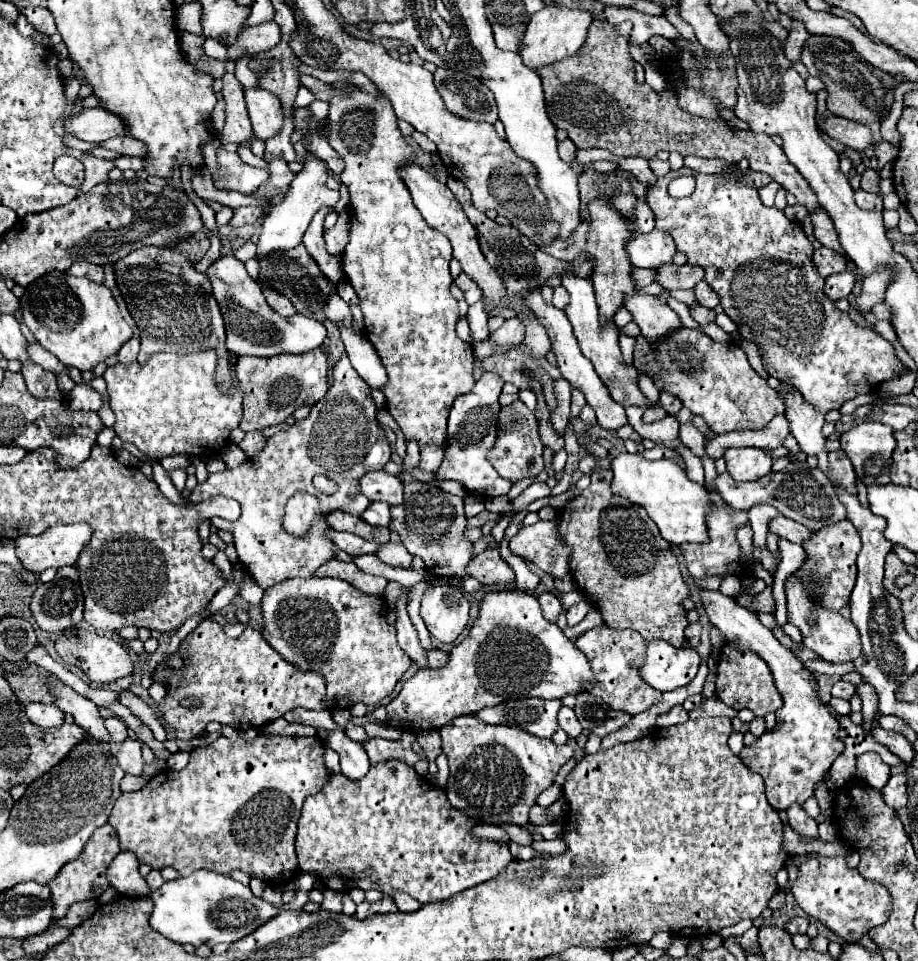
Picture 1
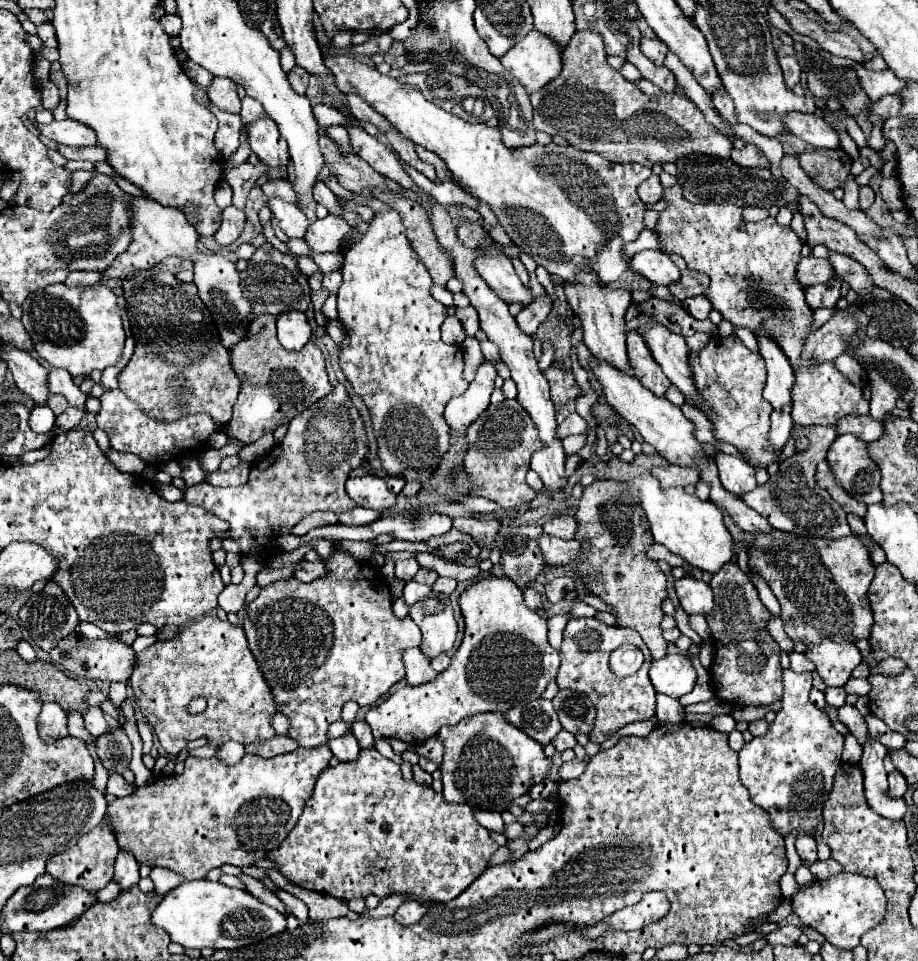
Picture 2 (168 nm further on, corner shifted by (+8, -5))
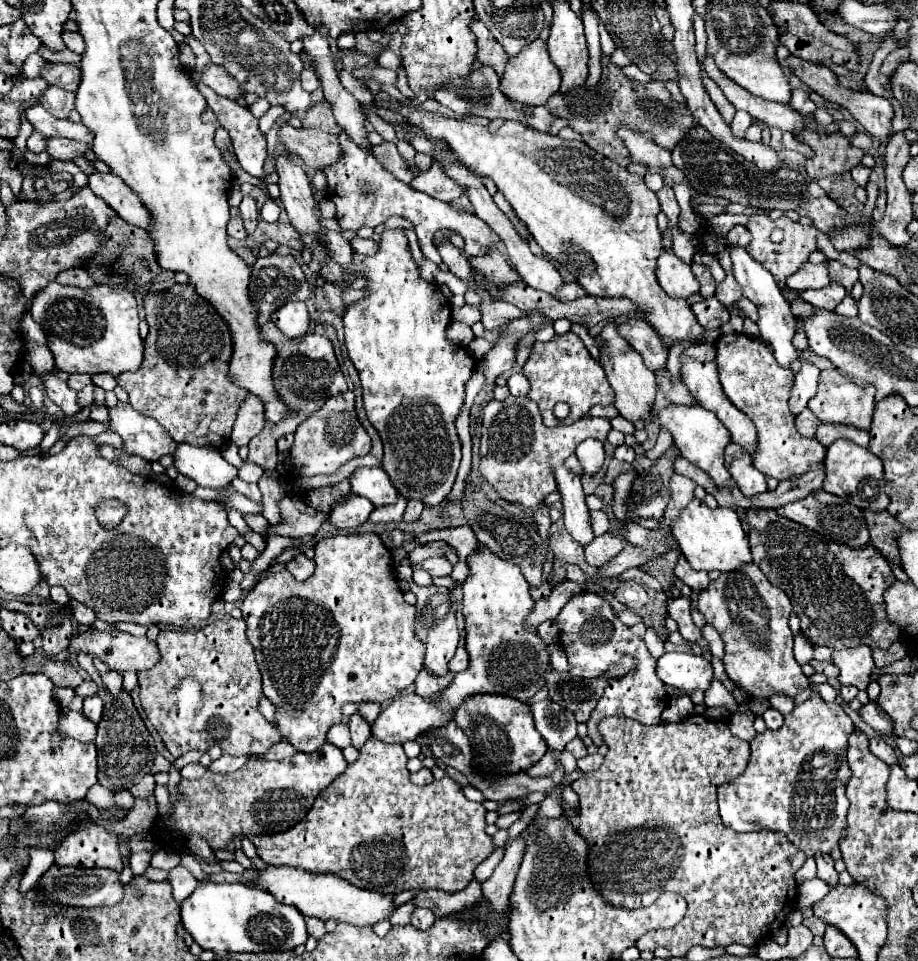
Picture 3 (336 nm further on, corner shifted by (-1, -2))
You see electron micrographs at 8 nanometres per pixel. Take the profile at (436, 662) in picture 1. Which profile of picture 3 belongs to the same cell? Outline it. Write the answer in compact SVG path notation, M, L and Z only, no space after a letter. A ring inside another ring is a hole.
M458 648L456 654L454 654L454 658L448 662L448 670L456 674L456 672L466 670L466 666L468 666L468 654L466 654L464 648Z

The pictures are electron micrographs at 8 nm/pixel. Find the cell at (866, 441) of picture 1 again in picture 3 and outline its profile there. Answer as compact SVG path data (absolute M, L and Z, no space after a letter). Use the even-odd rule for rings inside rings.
M840 438L832 446L826 448L826 480L824 486L830 494L836 494L848 502L852 502L858 508L870 508L870 510L886 510L890 504L890 498L884 492L884 470L882 460L874 456L868 448L854 444L852 440Z

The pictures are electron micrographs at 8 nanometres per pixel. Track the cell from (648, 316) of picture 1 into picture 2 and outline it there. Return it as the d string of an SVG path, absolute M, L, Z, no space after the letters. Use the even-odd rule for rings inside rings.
M651 321L649 333L643 335L655 361L661 365L667 379L685 395L699 399L699 393L695 393L695 383L691 381L691 365L687 365L687 357L691 355L685 339L667 327L659 325L657 321Z

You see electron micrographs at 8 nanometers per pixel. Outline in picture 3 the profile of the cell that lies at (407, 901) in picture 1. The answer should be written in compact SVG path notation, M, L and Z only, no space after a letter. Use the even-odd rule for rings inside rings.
M416 908L416 910L412 912L412 924L414 924L416 928L420 928L420 930L430 928L434 920L436 920L436 916L434 916L434 912L428 910L428 908Z

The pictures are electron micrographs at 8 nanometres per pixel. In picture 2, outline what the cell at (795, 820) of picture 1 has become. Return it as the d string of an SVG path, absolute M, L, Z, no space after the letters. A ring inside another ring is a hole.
M799 835L795 845L797 845L799 857L801 857L807 865L811 865L811 863L817 861L817 843L815 843L815 839L813 839L811 835Z

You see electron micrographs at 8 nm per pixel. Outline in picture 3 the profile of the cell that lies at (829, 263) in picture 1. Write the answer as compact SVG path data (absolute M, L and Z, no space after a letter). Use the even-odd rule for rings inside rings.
M828 260L820 264L804 262L796 274L792 274L786 280L788 288L804 292L808 288L824 288L830 284L830 274L828 274Z

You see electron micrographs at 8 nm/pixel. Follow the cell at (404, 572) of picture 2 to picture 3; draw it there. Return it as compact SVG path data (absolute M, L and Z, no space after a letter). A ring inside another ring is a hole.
M428 558L428 560L422 560L422 562L412 562L410 564L412 568L422 568L426 570L432 578L434 576L448 576L452 572L452 564L446 560L446 558Z

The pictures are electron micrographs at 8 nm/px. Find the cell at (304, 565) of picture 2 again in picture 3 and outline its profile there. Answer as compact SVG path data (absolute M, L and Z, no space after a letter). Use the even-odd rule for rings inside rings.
M300 554L300 556L296 556L294 560L290 560L290 562L286 564L286 568L288 568L298 580L306 580L306 578L310 578L310 576L314 574L316 564L314 564L312 558L306 558L304 554Z

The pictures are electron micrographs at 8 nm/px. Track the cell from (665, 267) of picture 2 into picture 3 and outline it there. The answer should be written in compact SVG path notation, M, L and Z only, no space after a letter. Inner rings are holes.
M670 252L660 254L660 258L656 262L656 276L658 276L660 286L670 296L686 298L686 296L698 292L698 288L700 288L700 284L694 278L690 266L684 264L680 258L676 258Z

